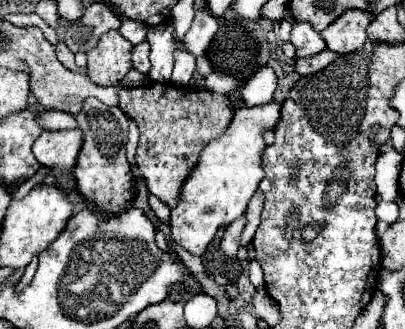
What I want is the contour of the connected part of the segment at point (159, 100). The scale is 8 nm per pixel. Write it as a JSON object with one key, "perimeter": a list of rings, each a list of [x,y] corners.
{"perimeter":[[[149,84],[143,88],[121,90],[119,108],[139,124],[139,146],[135,162],[147,182],[151,194],[155,194],[169,208],[175,208],[181,198],[181,186],[189,178],[189,172],[197,166],[201,150],[215,138],[219,138],[231,124],[233,110],[229,108],[227,96],[195,90],[177,88],[173,84]]]}

